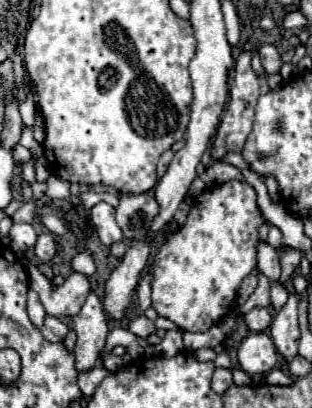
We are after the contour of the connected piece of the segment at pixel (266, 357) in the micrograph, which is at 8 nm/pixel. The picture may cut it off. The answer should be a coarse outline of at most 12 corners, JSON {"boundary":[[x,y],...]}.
{"boundary":[[267,332],[249,334],[237,350],[241,368],[269,374],[277,348]]}

